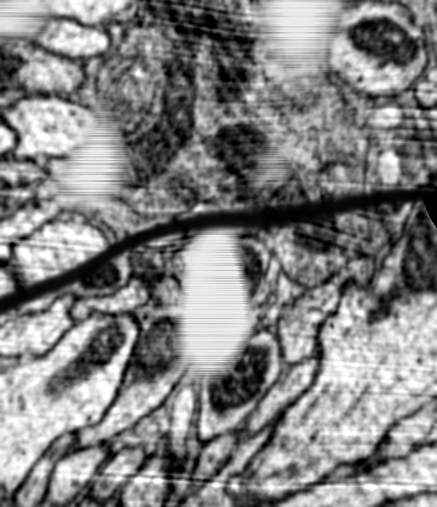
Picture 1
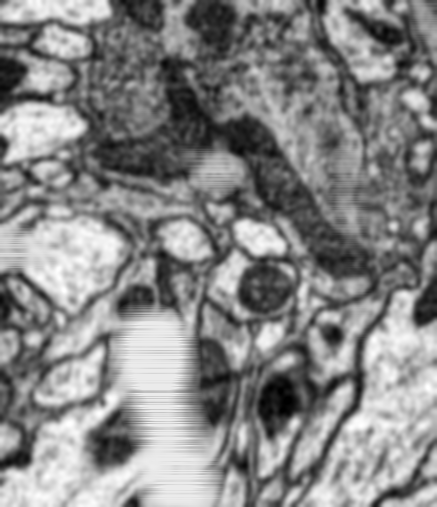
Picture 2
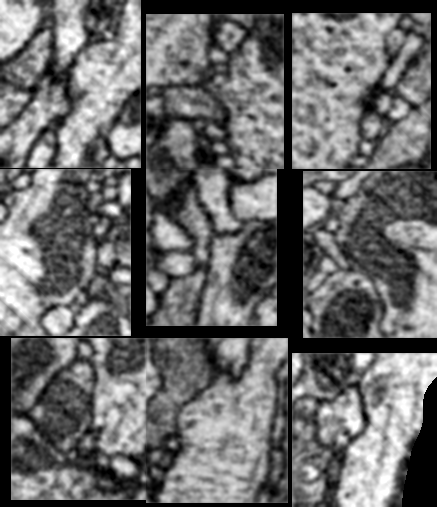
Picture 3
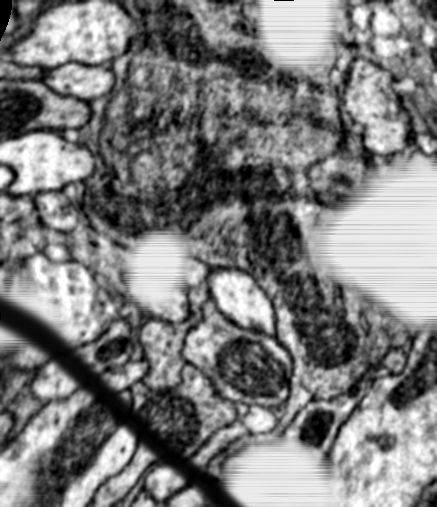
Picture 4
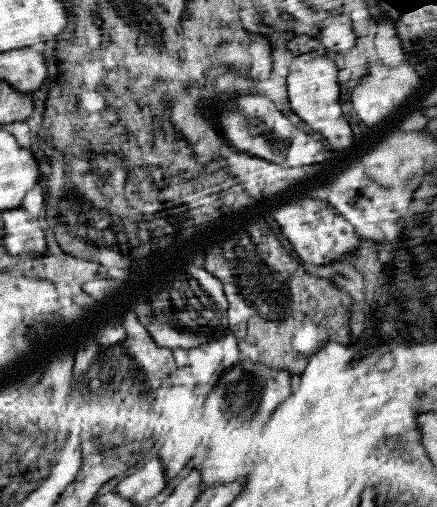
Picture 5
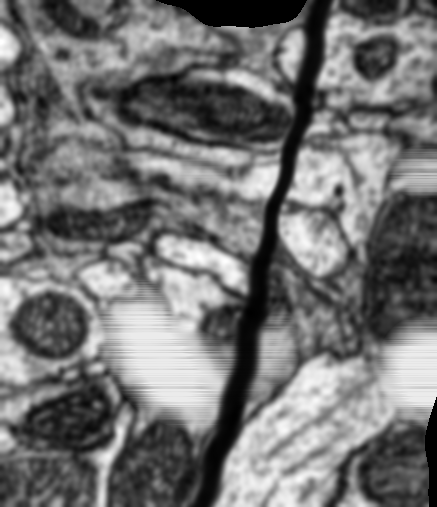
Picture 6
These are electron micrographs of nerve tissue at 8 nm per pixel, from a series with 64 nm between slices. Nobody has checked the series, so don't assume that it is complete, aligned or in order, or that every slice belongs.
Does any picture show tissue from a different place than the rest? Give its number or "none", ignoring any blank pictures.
3

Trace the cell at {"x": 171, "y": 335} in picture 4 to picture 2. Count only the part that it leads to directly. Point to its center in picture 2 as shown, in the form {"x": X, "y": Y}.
{"x": 190, "y": 299}

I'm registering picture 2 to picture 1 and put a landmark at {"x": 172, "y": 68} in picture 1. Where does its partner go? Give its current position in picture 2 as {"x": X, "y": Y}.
{"x": 163, "y": 67}

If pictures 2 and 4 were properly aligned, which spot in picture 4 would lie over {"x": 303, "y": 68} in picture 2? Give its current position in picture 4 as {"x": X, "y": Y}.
{"x": 324, "y": 132}

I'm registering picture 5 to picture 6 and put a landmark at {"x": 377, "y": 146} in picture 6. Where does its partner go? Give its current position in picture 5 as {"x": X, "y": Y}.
{"x": 399, "y": 156}

